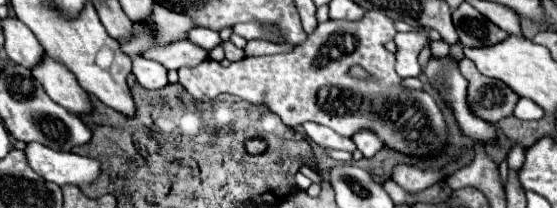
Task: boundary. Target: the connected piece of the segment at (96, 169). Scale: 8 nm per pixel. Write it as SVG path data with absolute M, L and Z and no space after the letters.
M28 142L24 154L36 174L58 186L90 184L100 174L100 162L72 152L58 152L38 142Z

